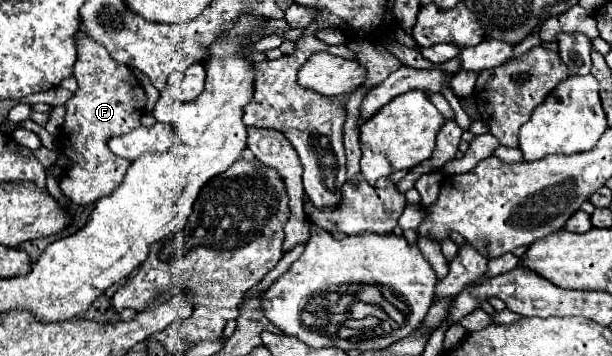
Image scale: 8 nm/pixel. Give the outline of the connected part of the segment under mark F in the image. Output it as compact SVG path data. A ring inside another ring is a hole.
M83 26L73 38L77 50L73 76L79 88L65 102L65 124L57 134L61 154L69 160L63 168L59 186L75 206L87 208L99 198L113 194L123 182L131 162L117 158L107 148L107 142L141 126L141 110L145 108L147 96L141 82L131 74L131 68L115 62L109 52L105 52L103 46L83 30Z

